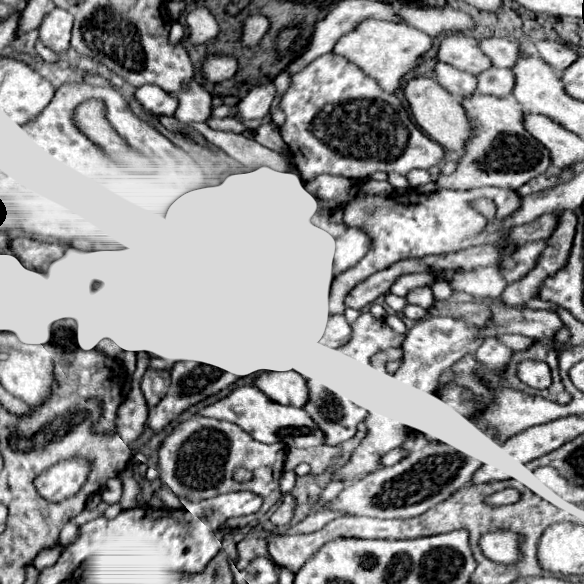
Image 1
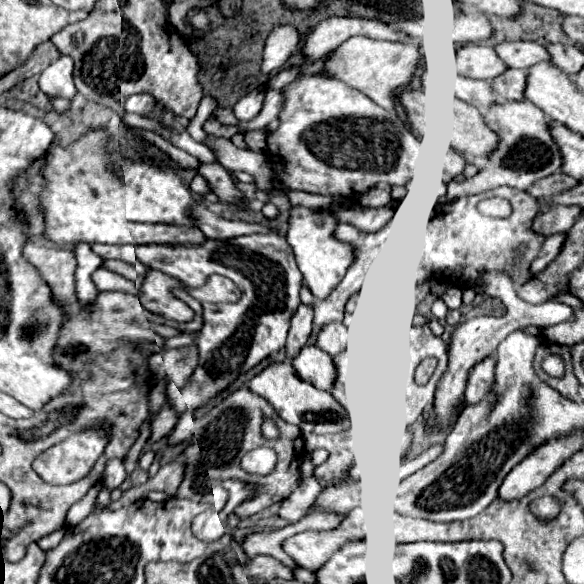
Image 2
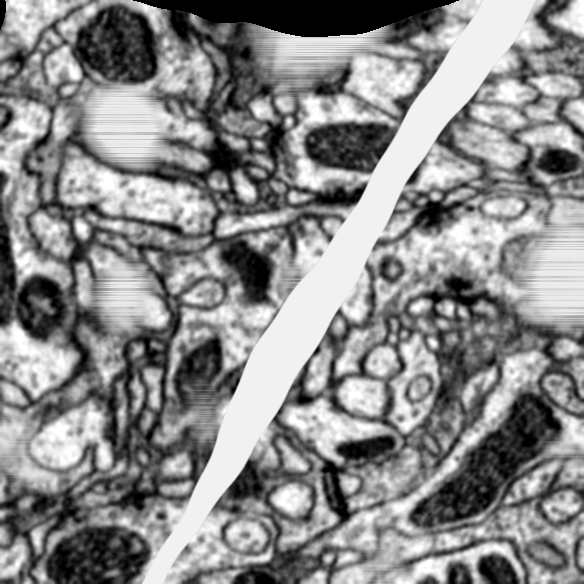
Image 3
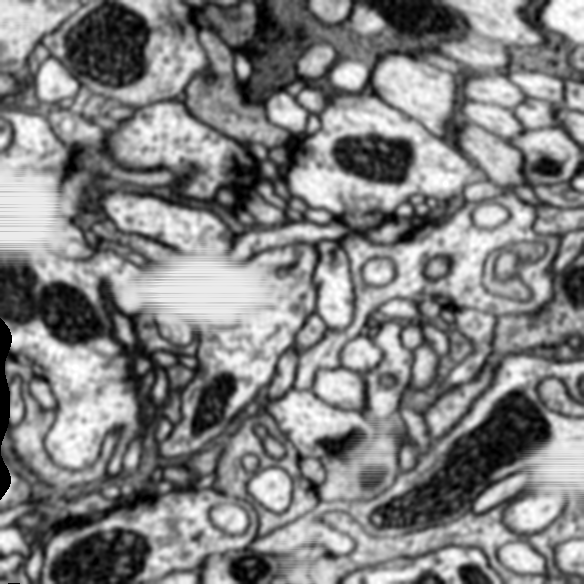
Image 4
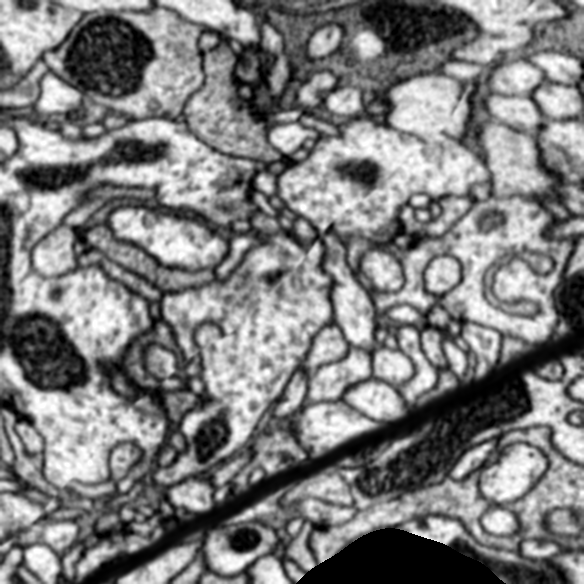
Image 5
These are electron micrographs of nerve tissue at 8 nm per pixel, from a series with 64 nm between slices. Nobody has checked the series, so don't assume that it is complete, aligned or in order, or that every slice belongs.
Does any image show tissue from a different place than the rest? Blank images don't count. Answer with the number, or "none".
none

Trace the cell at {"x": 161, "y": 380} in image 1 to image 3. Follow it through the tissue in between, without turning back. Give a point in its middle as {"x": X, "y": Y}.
{"x": 153, "y": 375}

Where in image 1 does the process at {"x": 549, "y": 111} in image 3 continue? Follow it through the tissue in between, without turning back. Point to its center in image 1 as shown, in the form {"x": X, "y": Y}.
{"x": 500, "y": 83}

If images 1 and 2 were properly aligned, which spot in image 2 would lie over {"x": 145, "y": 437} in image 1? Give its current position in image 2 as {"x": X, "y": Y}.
{"x": 166, "y": 437}

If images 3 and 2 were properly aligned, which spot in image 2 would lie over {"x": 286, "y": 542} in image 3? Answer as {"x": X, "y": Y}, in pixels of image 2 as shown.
{"x": 243, "y": 506}

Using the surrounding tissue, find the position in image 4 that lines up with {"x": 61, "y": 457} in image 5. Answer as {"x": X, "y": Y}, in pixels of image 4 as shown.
{"x": 70, "y": 420}

